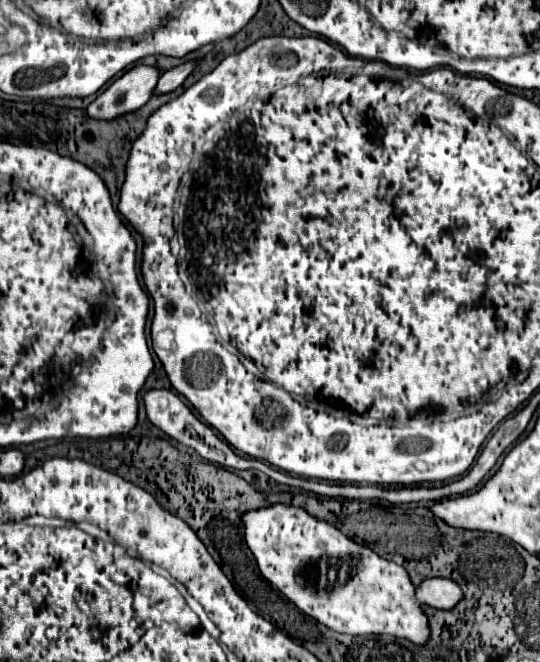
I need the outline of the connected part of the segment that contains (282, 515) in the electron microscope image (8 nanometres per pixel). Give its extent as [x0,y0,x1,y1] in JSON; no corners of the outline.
[242,504,430,646]

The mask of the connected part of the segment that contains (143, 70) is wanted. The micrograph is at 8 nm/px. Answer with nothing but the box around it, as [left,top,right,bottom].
[86,64,162,120]

